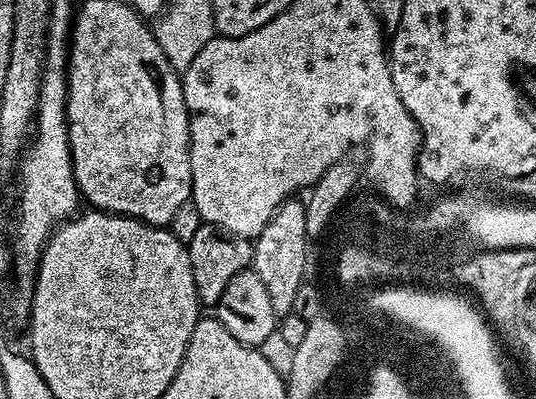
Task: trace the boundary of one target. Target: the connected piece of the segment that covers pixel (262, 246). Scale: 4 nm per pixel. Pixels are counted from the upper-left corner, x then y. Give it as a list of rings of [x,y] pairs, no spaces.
[[[293,197],[280,206],[274,213],[274,217],[262,229],[262,233],[257,235],[252,245],[252,266],[251,270],[262,277],[262,285],[266,285],[266,294],[270,297],[270,305],[274,309],[277,317],[291,315],[294,309],[294,297],[298,293],[300,284],[305,282],[306,275],[304,270],[308,267],[308,242],[310,236],[306,229],[306,213],[304,212],[304,203],[299,198]]]

